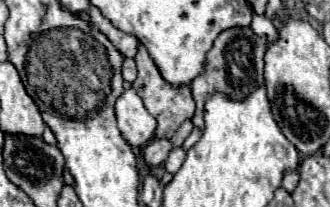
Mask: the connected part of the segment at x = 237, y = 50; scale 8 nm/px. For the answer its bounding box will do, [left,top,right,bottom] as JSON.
[192,27,266,127]

